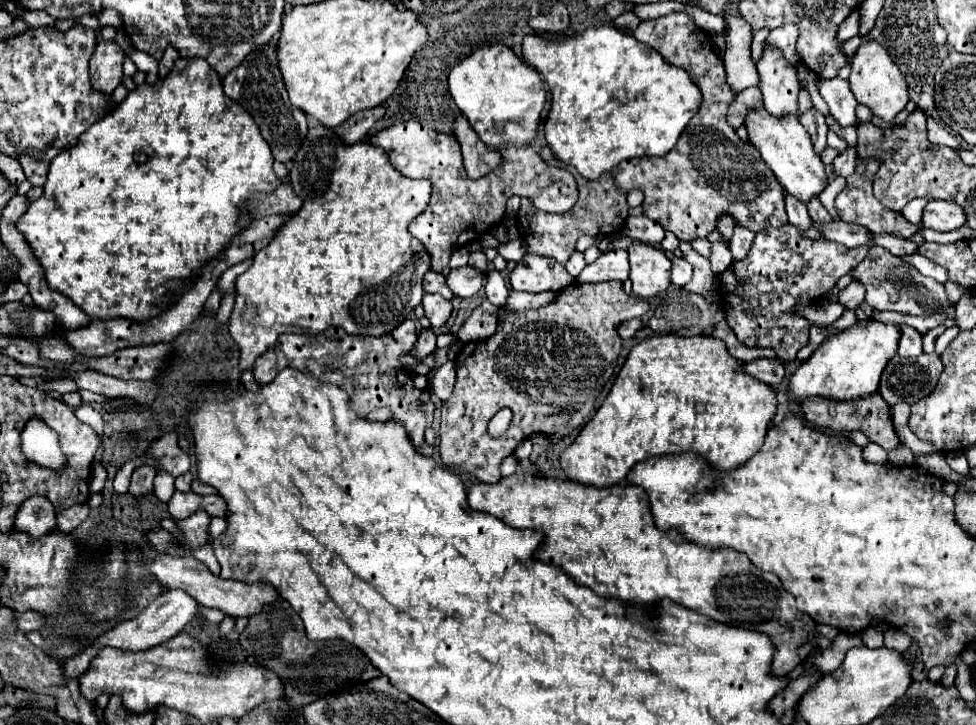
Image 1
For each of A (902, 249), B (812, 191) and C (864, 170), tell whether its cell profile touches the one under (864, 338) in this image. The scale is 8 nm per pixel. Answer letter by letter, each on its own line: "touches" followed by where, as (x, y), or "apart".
A: apart
B: apart
C: apart

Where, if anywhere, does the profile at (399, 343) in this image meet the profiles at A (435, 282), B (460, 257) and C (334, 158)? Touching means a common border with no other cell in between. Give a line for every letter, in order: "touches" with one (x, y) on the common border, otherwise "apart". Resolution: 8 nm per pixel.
A: apart
B: apart
C: touches (365, 334)

